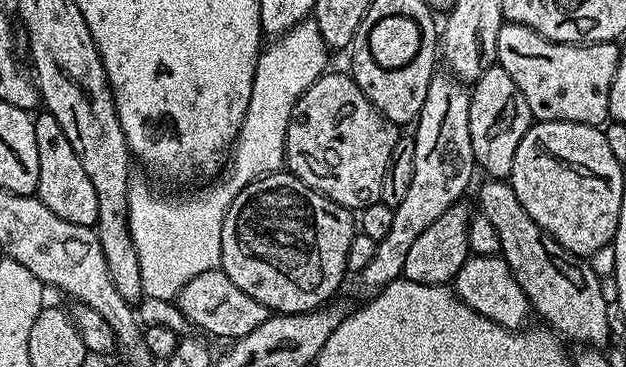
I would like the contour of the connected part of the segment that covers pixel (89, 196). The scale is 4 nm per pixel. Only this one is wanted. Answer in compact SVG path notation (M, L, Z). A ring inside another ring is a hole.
M47 110L41 111L34 119L34 138L38 142L38 186L35 195L47 208L54 210L58 218L66 218L66 222L74 222L78 226L93 227L98 218L98 194L94 194L90 177L78 162L78 154L74 154L74 146L70 146L66 134L62 134L58 118Z

